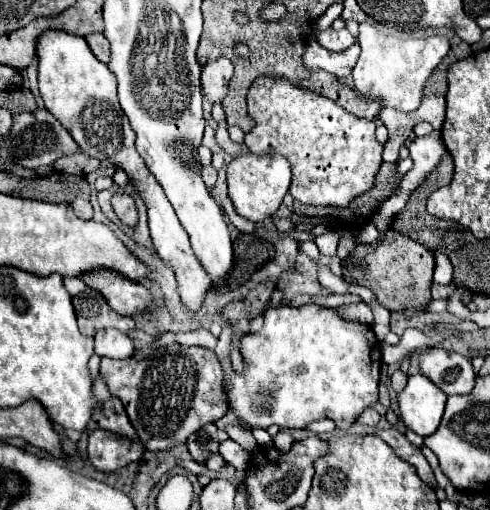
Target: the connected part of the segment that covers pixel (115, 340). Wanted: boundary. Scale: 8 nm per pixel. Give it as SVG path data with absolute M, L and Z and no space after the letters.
M103 328L95 334L95 354L107 358L131 358L135 352L127 334L115 328Z

